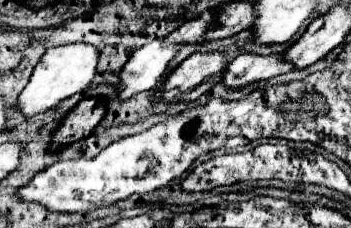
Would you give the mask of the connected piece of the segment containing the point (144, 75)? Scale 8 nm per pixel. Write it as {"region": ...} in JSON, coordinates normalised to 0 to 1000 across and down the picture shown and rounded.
{"region":[[[439,175],[365,254],[353,298],[342,307],[342,368],[336,368],[336,439],[353,447],[393,404],[433,395],[467,342],[479,272],[501,246],[513,202],[467,193],[462,175]]]}

